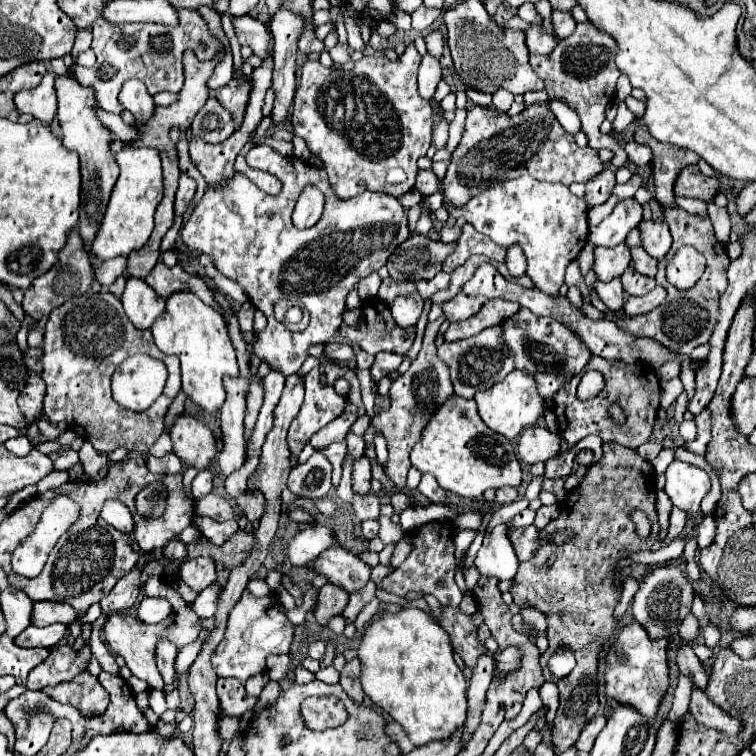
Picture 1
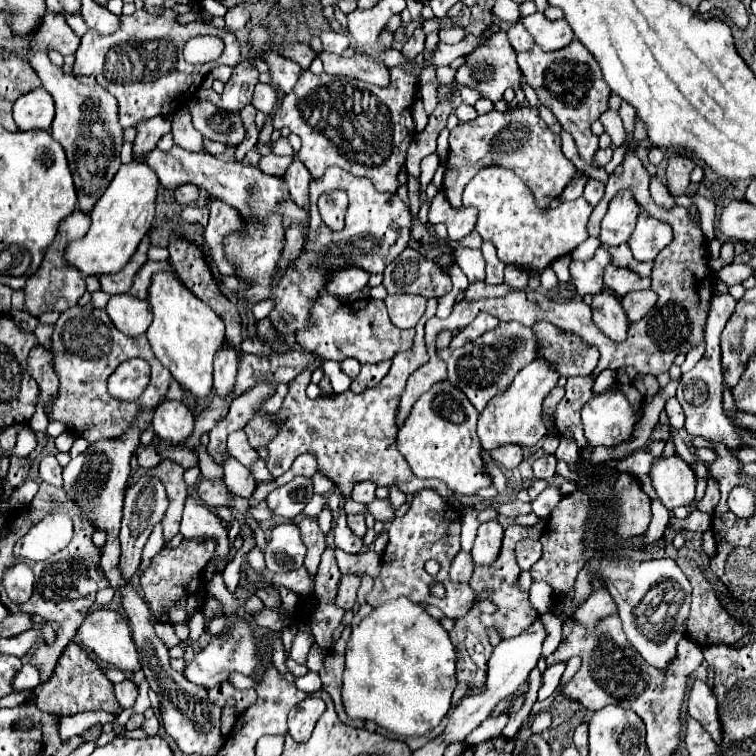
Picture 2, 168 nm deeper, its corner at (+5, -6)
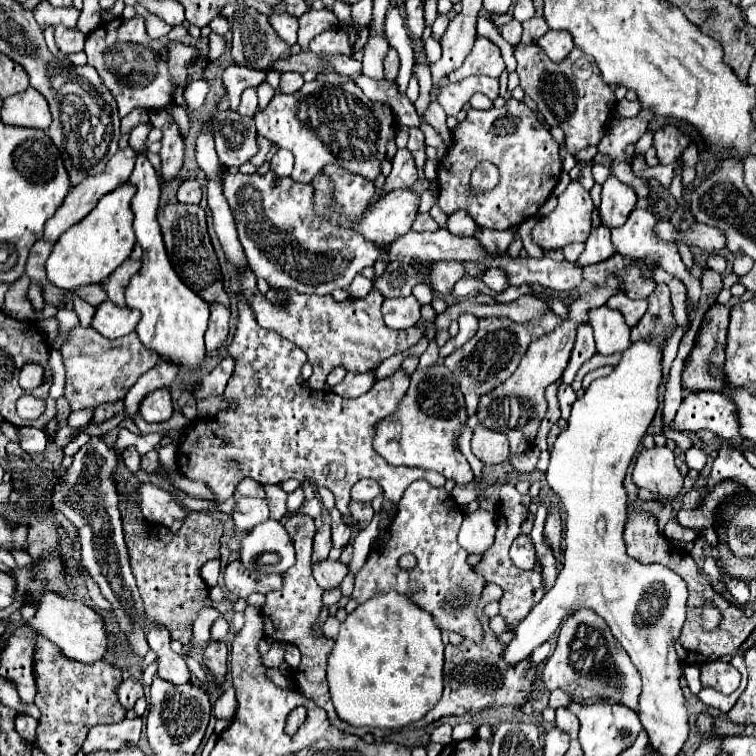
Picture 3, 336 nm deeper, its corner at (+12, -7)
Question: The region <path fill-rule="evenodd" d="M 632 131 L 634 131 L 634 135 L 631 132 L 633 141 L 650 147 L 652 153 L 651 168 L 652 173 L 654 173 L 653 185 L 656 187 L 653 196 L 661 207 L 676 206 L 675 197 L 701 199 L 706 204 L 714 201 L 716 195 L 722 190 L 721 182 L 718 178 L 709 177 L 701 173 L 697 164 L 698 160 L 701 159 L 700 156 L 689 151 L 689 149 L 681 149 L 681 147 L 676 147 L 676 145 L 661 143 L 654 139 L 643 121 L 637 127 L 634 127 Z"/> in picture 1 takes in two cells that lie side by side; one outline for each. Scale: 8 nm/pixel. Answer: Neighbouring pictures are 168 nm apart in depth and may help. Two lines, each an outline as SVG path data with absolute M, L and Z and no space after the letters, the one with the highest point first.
M643 121L632 131L634 131L634 135L631 132L631 139L636 143L650 147L652 153L651 168L654 173L653 185L656 187L653 196L661 207L676 206L675 194L673 193L676 178L682 169L688 165L697 164L701 159L700 156L689 149L681 149L676 145L661 143L654 139Z
M692 164L681 170L673 186L673 193L678 198L701 199L707 204L713 202L722 190L720 183L718 178L703 175L698 164Z

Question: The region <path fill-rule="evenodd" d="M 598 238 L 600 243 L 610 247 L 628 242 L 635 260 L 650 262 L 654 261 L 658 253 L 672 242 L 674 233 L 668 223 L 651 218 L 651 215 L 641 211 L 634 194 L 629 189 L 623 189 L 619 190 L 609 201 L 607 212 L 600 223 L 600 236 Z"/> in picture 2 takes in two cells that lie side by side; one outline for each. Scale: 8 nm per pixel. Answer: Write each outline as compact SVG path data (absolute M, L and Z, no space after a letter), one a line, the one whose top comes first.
M629 189L619 190L601 220L599 242L610 247L628 242L640 212L634 194Z
M641 211L628 244L635 260L650 262L673 239L674 233L668 223L651 218L651 215Z

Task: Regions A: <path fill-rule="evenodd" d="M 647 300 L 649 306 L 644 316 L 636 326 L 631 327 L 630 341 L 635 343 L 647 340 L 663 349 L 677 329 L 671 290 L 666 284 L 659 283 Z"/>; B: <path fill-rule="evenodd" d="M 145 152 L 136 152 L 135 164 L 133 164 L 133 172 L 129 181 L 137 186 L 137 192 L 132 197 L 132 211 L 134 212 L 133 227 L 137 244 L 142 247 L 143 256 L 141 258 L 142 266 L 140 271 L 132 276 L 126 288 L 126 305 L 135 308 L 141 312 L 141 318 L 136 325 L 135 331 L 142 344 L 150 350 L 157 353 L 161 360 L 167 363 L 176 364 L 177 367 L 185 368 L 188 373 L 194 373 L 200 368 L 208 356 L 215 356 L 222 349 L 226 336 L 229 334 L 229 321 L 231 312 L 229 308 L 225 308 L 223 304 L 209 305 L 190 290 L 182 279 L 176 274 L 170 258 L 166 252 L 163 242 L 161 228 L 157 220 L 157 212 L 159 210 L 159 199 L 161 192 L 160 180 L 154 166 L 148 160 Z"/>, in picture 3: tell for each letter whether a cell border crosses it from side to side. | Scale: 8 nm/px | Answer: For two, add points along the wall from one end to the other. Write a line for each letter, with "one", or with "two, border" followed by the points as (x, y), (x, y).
A: one
B: two, border (210, 305), (208, 323), (204, 332), (204, 346), (207, 354)

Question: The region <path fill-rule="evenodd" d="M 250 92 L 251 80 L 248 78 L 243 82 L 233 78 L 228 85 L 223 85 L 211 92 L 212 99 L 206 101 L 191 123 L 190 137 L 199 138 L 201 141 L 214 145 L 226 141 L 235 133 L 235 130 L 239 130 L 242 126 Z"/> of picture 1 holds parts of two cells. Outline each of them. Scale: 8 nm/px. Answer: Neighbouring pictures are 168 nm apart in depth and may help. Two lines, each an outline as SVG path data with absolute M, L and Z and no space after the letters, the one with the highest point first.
M232 79L228 85L223 85L211 92L212 98L216 98L220 105L230 113L235 130L239 130L243 123L244 112L251 92L251 80Z
M216 98L209 99L196 113L191 123L190 137L216 145L223 143L235 133L230 113Z

